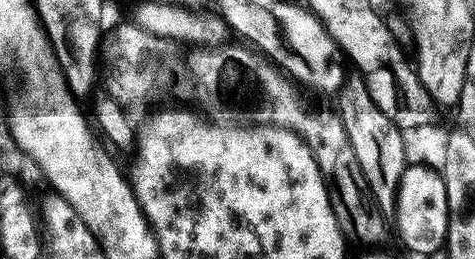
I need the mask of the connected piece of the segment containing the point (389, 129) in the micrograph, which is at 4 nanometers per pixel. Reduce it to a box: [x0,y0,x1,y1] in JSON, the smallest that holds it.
[336,72,408,217]

